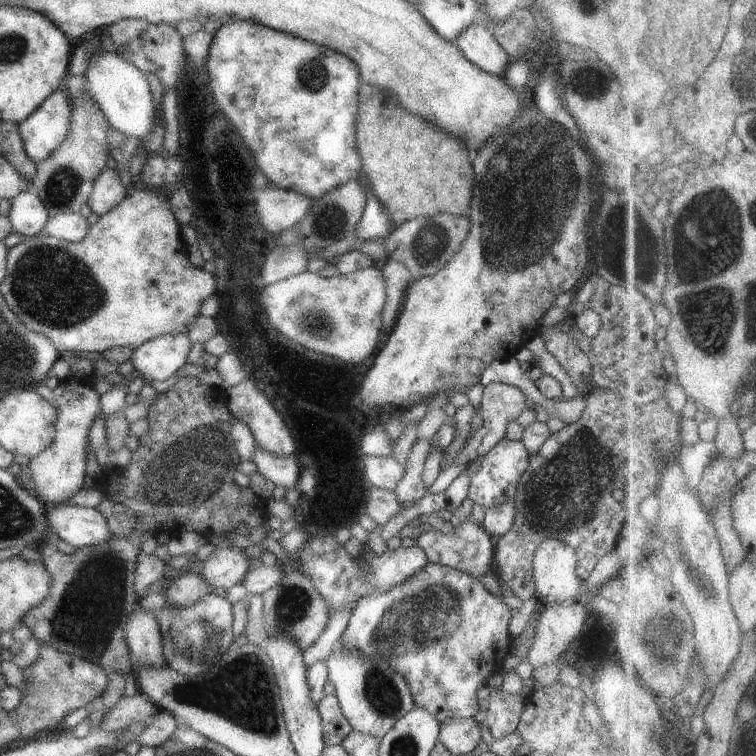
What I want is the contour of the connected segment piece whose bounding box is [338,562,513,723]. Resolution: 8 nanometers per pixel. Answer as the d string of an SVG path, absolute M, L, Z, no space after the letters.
M428 562L390 592L358 600L338 642L346 644L346 648L358 648L366 658L386 656L384 660L389 660L394 672L402 674L406 680L414 706L430 712L442 723L451 718L472 718L480 711L477 691L487 686L490 676L504 671L501 662L504 663L512 647L513 639L508 630L512 615L508 605L485 588L478 578L458 568Z

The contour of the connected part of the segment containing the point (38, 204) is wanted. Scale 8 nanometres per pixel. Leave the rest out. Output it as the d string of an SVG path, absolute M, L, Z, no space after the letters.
M22 191L10 199L10 204L8 218L13 232L21 234L23 238L42 233L50 216L35 192Z

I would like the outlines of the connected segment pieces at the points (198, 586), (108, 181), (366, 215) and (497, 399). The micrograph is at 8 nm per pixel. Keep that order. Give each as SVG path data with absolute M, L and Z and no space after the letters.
M183 570L179 572L177 579L171 582L169 590L165 592L165 604L189 609L212 590L212 586L200 576L200 573L189 574Z
M106 168L94 180L94 186L87 203L92 208L92 212L102 216L120 204L125 194L126 188L120 181L120 176L113 169Z
M367 191L367 193L366 206L353 236L362 241L386 238L395 230L394 222L390 220L392 216L388 214L382 202L372 194L372 191Z
M502 382L487 384L483 390L481 407L475 410L475 413L482 417L483 425L478 427L478 430L471 435L468 444L458 452L458 456L454 458L452 464L464 465L466 468L478 456L484 456L484 454L490 452L490 449L494 448L494 445L498 444L506 436L507 424L516 420L529 405L529 396L526 396L518 386Z

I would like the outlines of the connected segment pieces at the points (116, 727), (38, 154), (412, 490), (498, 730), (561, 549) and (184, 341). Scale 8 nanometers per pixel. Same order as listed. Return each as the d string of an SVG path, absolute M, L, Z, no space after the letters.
M140 692L134 696L124 695L102 717L99 728L104 732L120 732L134 722L147 722L157 712L157 706Z
M58 89L19 124L26 156L34 164L44 162L64 142L70 130L71 114L70 98Z
M418 440L412 447L410 458L406 460L405 476L394 488L394 496L400 504L400 508L406 508L409 504L416 504L427 494L427 487L422 480L424 464L430 454L431 441Z
M502 687L490 688L490 701L485 726L490 728L494 741L512 734L518 728L524 708L524 696L509 694Z
M546 538L533 554L535 597L544 604L573 602L583 579L576 574L578 557L561 540Z
M164 334L133 349L130 362L144 380L164 382L186 364L192 345L188 334Z

